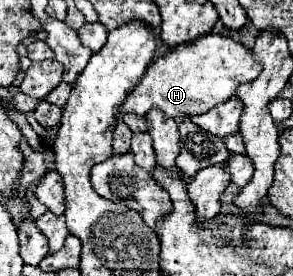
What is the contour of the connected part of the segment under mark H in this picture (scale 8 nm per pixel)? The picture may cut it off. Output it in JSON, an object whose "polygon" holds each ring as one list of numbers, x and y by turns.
{"polygon":[[205,34,199,36,195,42,179,44,165,56,157,58,147,68,139,84,127,94,125,102,119,106,119,112,121,116,137,114,143,118,153,108,159,108,169,118,205,114,207,110,229,100,239,84,255,80,259,72,261,64,241,42,219,34]]}

